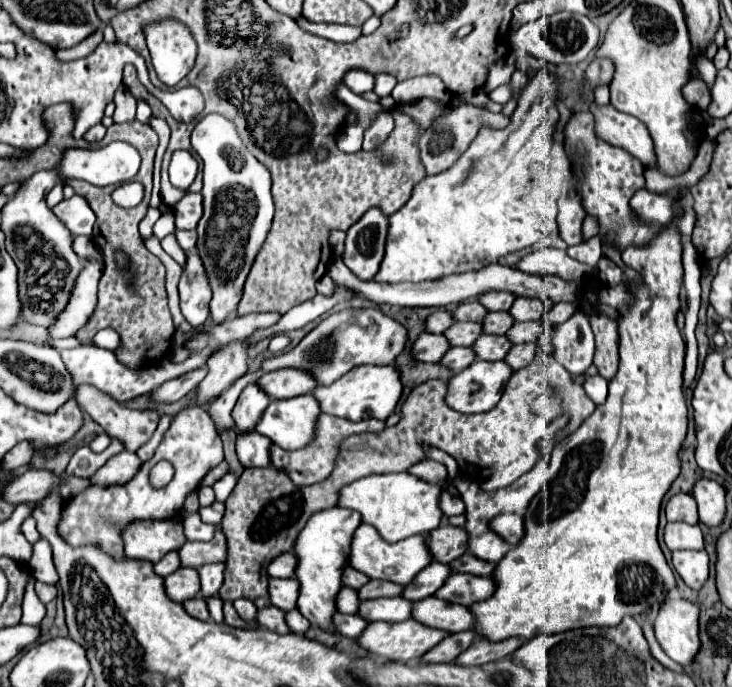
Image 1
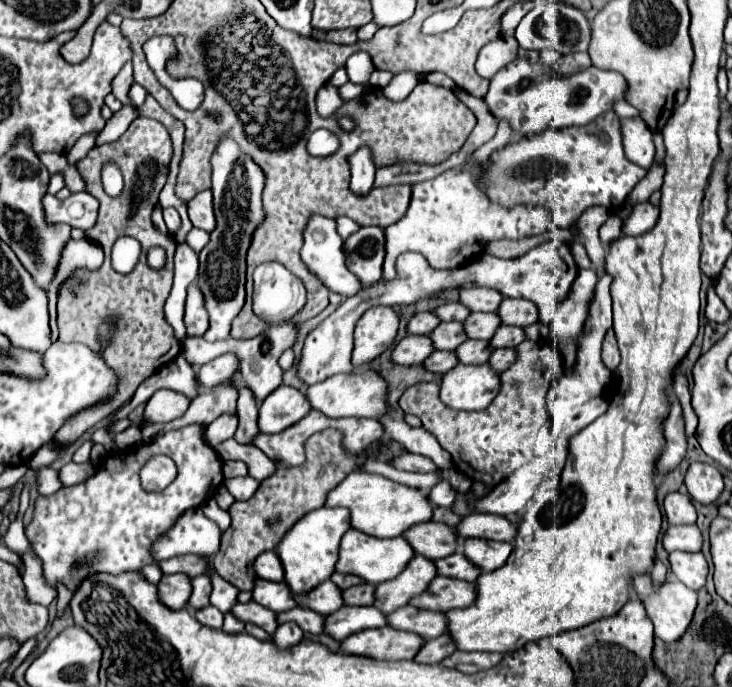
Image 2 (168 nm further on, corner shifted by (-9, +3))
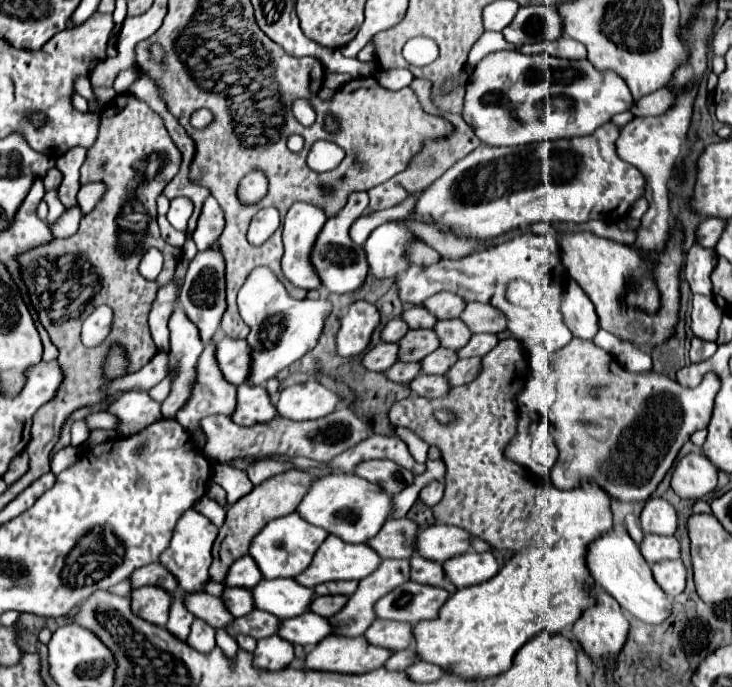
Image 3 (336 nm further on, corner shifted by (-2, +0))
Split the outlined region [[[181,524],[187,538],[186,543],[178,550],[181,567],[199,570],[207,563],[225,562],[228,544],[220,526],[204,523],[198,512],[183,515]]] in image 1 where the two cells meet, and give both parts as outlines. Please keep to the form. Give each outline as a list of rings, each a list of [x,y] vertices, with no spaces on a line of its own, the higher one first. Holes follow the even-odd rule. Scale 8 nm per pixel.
[[[198,512],[183,515],[181,524],[187,541],[206,542],[214,537],[216,531],[216,526],[204,523]]]
[[[220,526],[216,527],[214,537],[206,542],[186,541],[178,550],[181,567],[201,568],[207,563],[225,562],[228,555],[227,537]]]

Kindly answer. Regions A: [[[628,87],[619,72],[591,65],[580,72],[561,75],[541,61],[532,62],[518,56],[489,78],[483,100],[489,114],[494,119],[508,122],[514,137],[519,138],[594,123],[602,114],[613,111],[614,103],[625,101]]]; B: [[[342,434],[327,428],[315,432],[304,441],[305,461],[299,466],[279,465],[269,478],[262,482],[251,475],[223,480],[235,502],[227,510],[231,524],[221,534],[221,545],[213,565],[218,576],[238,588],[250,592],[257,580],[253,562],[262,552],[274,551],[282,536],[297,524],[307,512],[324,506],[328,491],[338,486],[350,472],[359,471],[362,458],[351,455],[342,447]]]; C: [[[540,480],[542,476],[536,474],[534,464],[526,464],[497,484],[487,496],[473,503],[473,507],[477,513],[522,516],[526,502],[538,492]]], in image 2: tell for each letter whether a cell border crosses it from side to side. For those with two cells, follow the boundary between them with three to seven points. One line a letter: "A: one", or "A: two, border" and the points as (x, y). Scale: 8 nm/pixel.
A: one
B: two, border (260, 482), (255, 492), (249, 498), (235, 501)
C: one

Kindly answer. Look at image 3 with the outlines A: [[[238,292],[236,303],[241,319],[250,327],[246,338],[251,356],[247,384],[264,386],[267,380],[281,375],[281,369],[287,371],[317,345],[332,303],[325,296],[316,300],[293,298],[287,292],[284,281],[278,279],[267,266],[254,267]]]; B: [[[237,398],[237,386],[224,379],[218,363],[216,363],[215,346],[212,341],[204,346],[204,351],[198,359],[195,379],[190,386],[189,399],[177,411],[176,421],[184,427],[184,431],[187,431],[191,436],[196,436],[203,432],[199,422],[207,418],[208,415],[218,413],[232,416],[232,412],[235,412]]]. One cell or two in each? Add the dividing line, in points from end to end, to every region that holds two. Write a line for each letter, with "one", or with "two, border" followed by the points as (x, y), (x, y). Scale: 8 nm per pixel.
A: one
B: one

